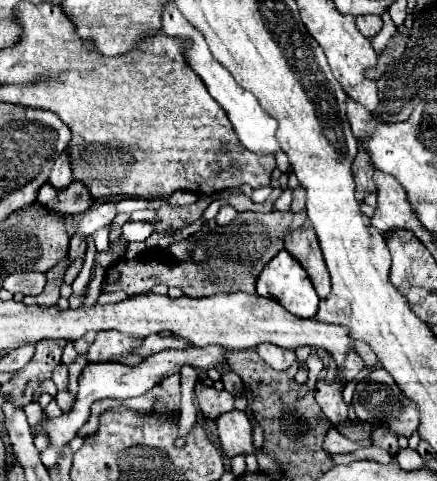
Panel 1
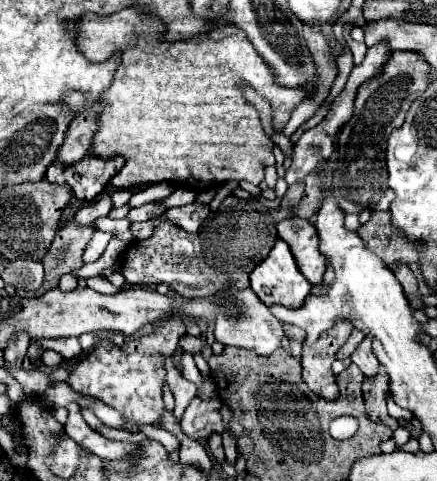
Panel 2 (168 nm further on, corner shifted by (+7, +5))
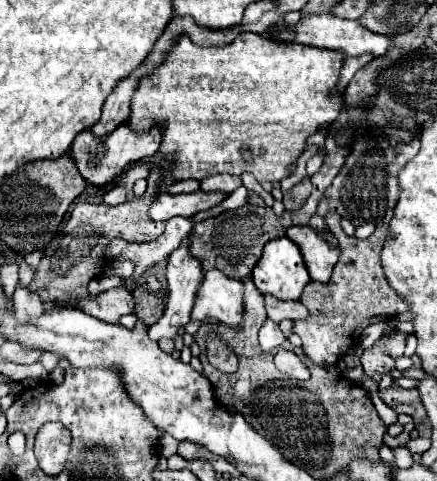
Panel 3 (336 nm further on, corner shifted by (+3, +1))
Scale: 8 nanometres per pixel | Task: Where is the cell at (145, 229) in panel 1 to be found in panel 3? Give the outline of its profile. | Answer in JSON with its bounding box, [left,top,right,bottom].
[148,191,226,221]

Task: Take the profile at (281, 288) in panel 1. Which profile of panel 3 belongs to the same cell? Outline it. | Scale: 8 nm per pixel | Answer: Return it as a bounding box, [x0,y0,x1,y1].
[252,237,310,301]

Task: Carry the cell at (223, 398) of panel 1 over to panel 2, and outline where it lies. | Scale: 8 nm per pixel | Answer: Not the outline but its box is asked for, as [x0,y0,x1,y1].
[208,433,225,465]

